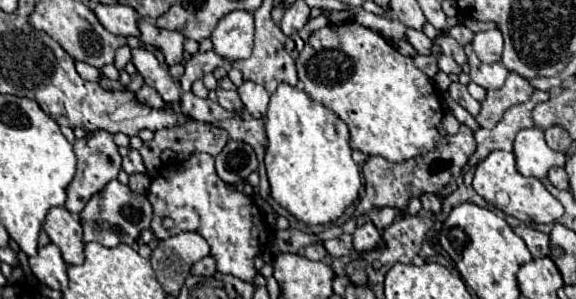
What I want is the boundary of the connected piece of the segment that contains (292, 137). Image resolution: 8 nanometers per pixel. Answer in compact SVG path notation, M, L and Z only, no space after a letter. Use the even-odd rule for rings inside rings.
M280 83L270 95L266 115L266 172L272 199L306 225L334 223L360 191L360 169L352 161L346 123L330 109L312 101L302 89Z

